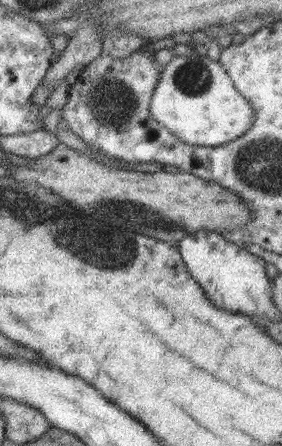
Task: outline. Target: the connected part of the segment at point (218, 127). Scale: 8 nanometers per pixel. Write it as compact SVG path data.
M200 52L175 56L161 67L149 99L149 112L181 142L202 148L226 144L243 135L254 121L251 104L235 89L221 64Z

